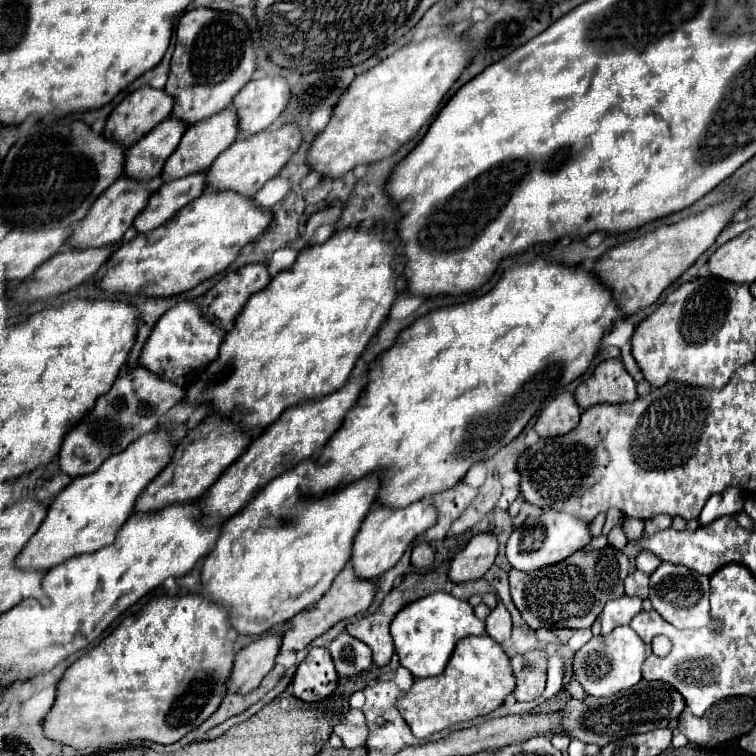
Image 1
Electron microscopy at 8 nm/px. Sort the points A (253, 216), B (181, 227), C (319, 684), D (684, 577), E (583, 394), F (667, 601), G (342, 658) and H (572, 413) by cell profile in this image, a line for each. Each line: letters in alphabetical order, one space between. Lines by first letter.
A B
C
D F
E
G
H

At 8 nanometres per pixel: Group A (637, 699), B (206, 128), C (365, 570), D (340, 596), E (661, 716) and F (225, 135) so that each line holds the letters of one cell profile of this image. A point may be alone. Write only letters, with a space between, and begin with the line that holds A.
A E
B F
C
D

